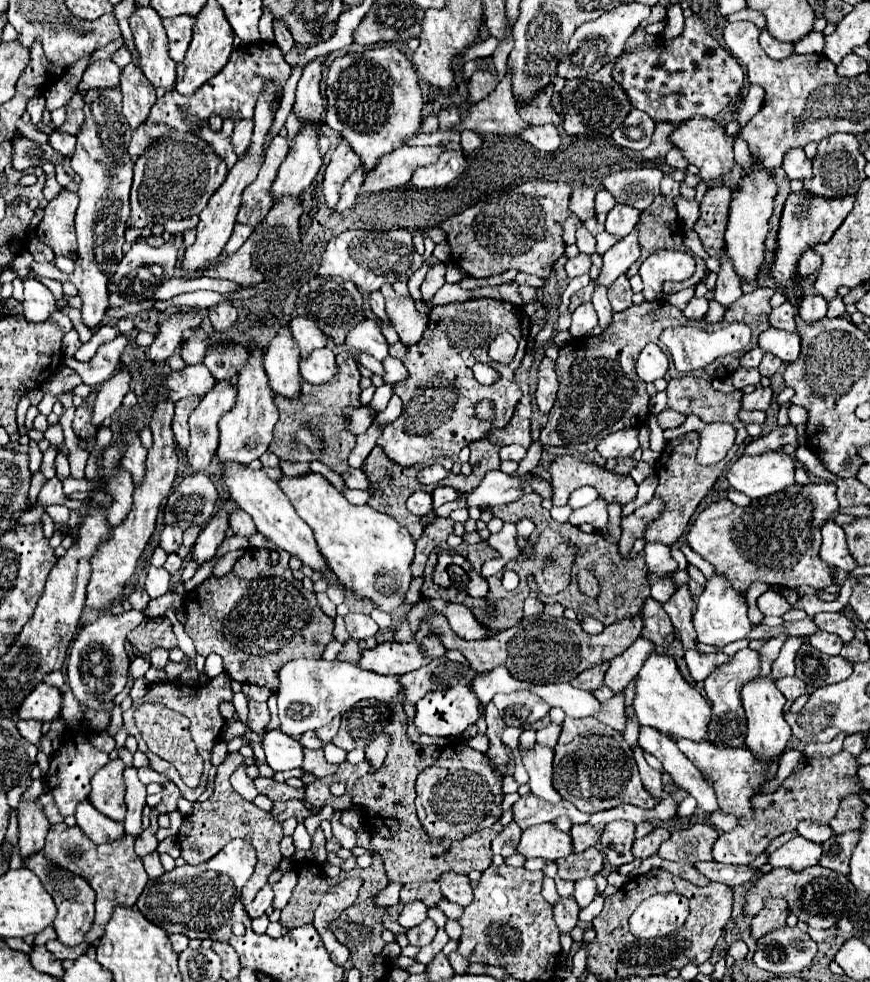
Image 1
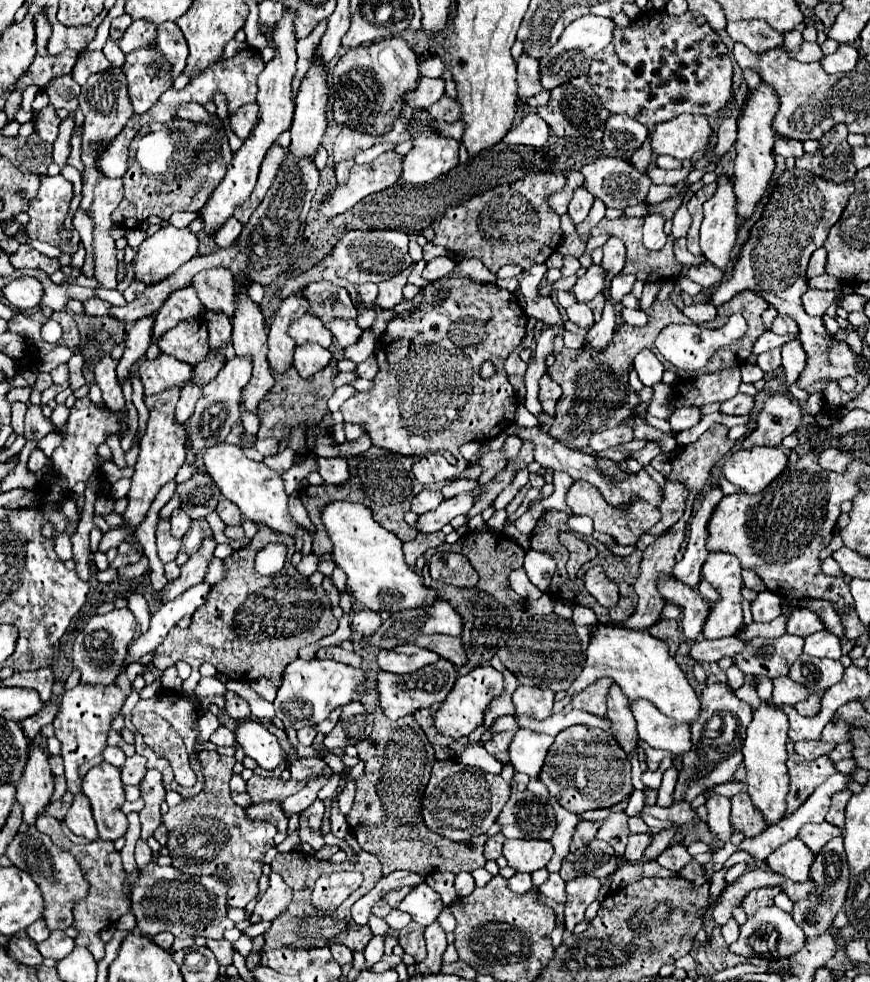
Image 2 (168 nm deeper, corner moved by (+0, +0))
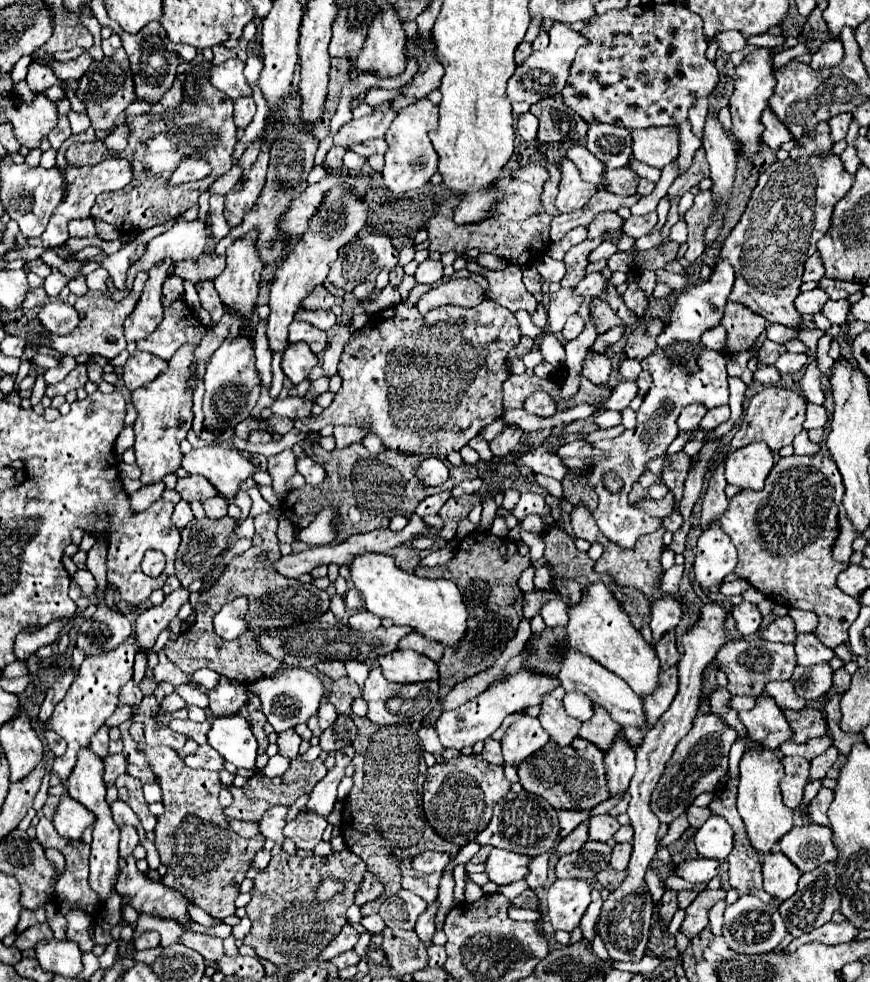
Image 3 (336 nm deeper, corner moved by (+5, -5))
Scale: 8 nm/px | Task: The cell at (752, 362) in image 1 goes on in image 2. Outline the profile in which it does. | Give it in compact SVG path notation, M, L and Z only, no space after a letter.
M766 331L766 333L756 341L756 345L754 345L754 353L760 355L760 353L764 353L764 351L768 351L768 349L782 347L784 343L788 343L788 341L792 341L792 339L796 339L796 335L784 335L784 337L780 337L780 335L772 333L772 331Z

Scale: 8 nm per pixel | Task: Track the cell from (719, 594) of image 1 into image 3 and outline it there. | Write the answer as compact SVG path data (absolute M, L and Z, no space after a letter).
M719 522L711 524L697 540L697 552L693 562L695 582L701 588L719 586L727 574L737 566L737 550L729 536L721 530Z

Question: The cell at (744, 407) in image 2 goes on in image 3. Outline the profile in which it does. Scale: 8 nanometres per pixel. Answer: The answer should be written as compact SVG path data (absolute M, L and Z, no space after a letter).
M729 404L725 406L719 406L719 408L713 408L705 414L705 418L701 420L701 428L717 428L719 424L723 424L725 420L729 420L731 416L731 408Z

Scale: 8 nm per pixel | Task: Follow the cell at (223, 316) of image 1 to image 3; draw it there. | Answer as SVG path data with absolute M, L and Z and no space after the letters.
M215 252L201 254L193 260L175 262L175 274L191 284L199 284L201 280L215 280L225 270L225 258L217 256Z

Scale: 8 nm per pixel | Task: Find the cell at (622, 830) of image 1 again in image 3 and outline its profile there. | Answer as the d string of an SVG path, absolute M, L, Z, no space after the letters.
M603 814L603 816L593 816L589 820L589 838L591 840L599 840L599 842L611 842L615 832L619 830L619 822L609 816L609 814Z

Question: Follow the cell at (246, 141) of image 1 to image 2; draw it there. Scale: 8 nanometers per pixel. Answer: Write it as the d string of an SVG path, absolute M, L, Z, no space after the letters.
M248 103L248 105L242 105L236 113L232 113L230 127L244 141L250 135L250 131L254 129L256 119L258 119L258 105L256 103Z

